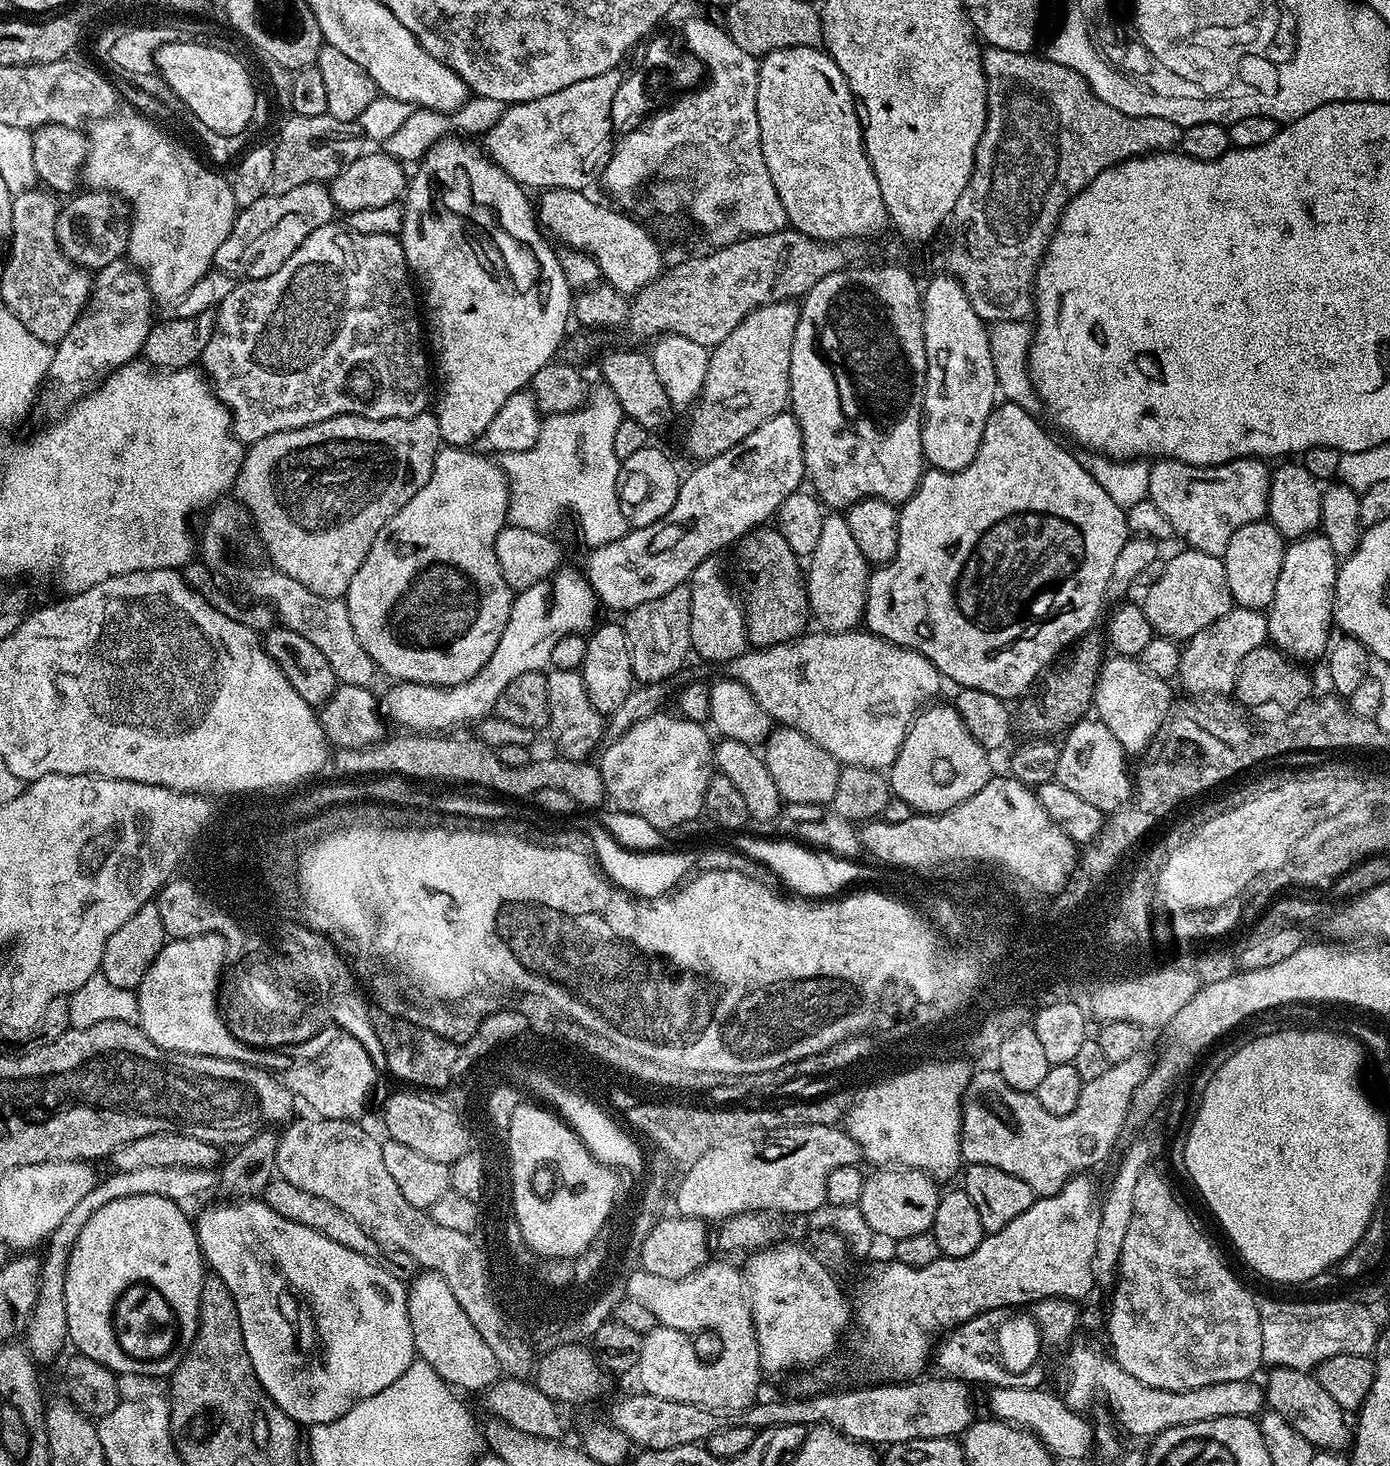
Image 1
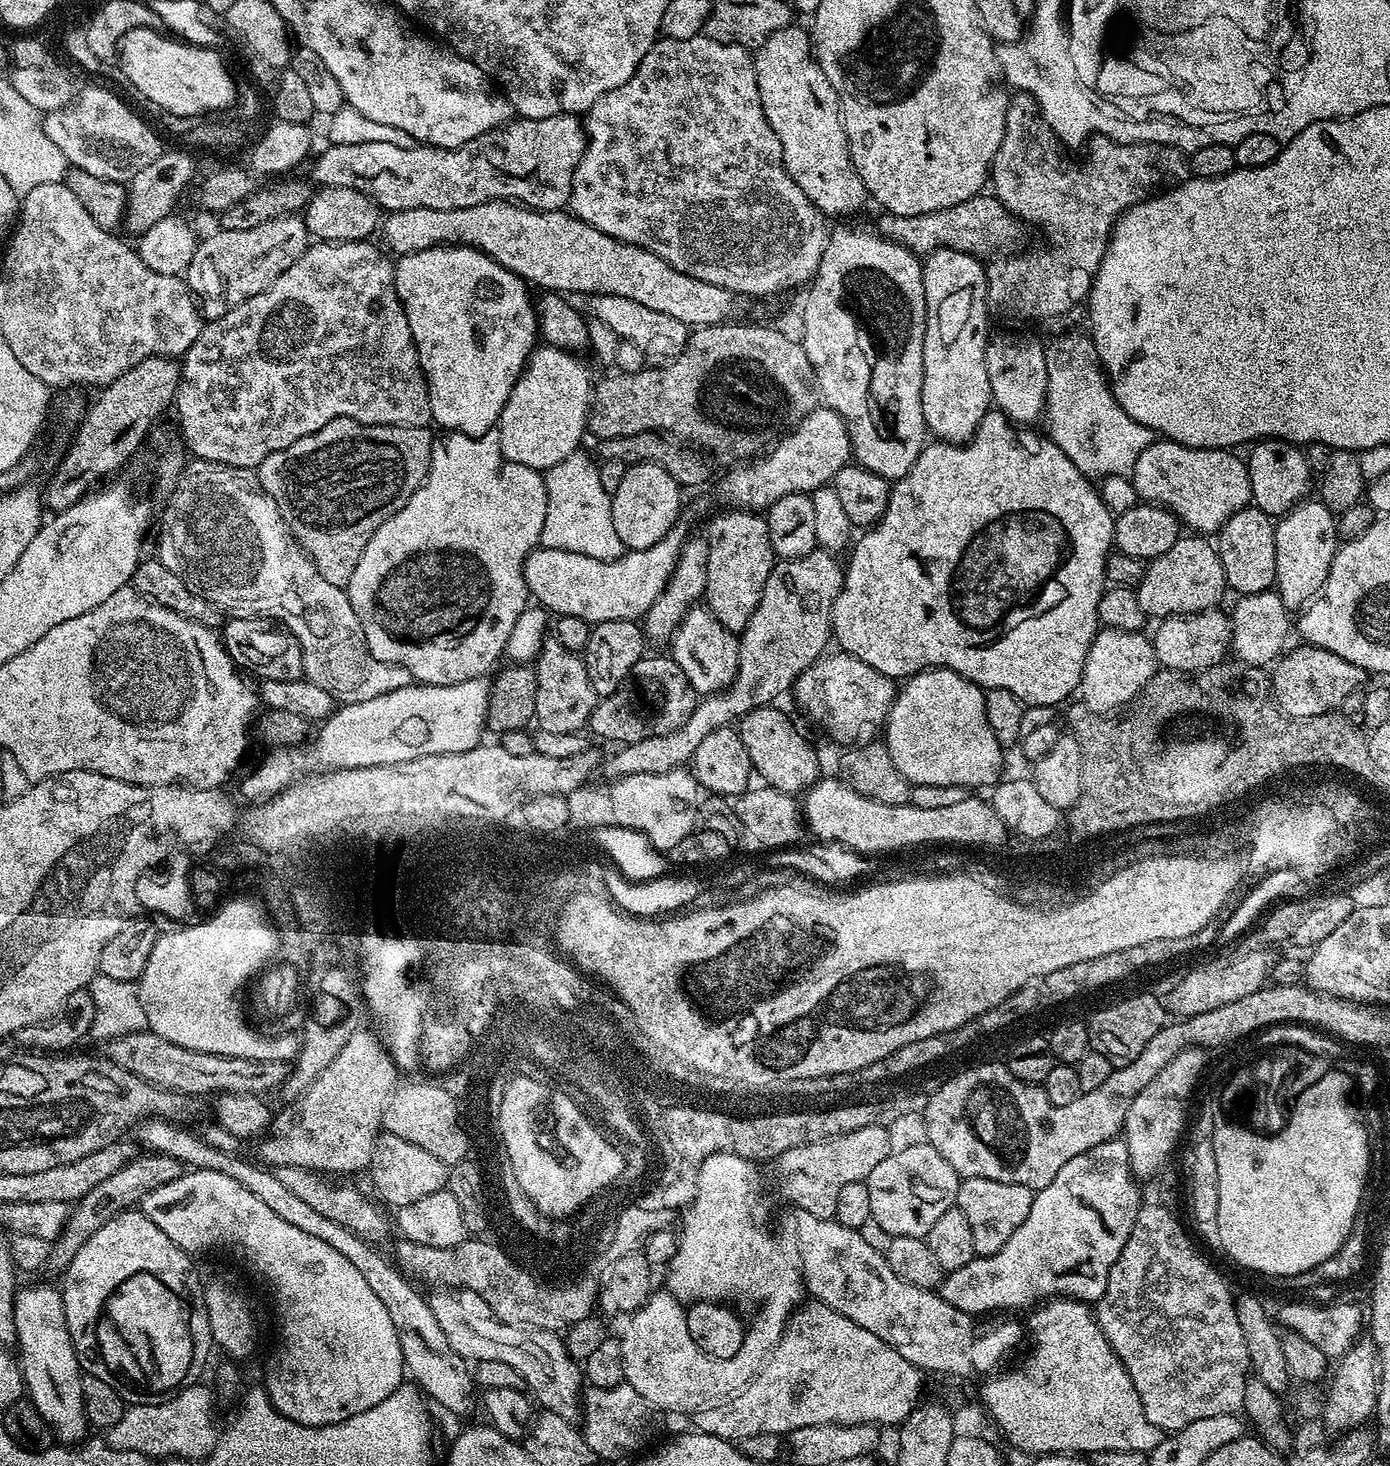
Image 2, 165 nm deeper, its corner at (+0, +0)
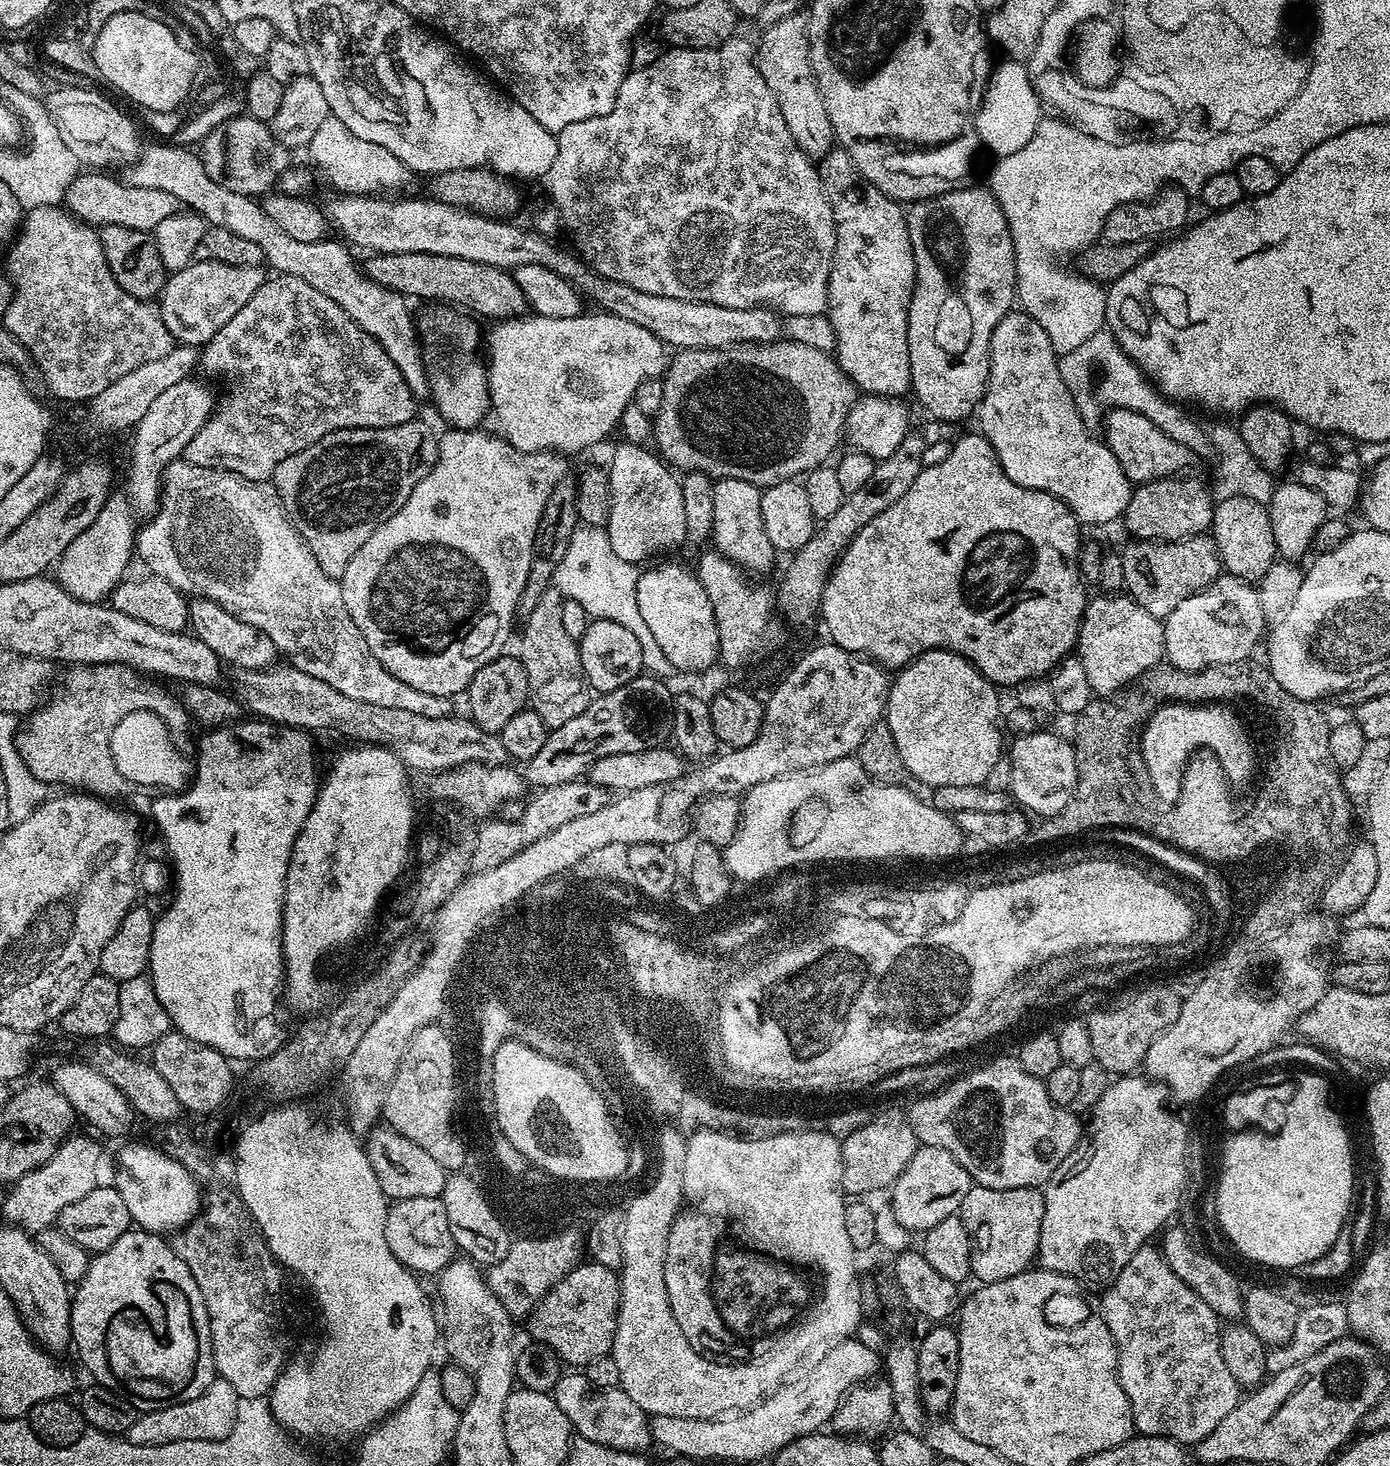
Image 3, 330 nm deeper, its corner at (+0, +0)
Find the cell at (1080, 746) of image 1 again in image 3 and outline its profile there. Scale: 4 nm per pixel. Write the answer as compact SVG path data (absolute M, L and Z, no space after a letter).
M1037 730L1017 736L1012 744L1011 799L1029 813L1037 812L1040 818L1060 814L1076 794L1076 749L1052 732Z

